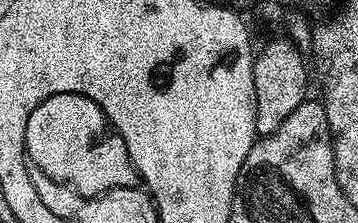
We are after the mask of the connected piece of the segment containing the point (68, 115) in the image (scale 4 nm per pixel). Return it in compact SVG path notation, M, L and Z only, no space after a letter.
M61 92L43 100L26 120L24 154L34 168L44 171L54 182L69 186L79 197L96 197L109 190L136 188L140 184L139 173L129 159L127 148L118 134L105 135L105 131L107 120L97 103L83 93Z

